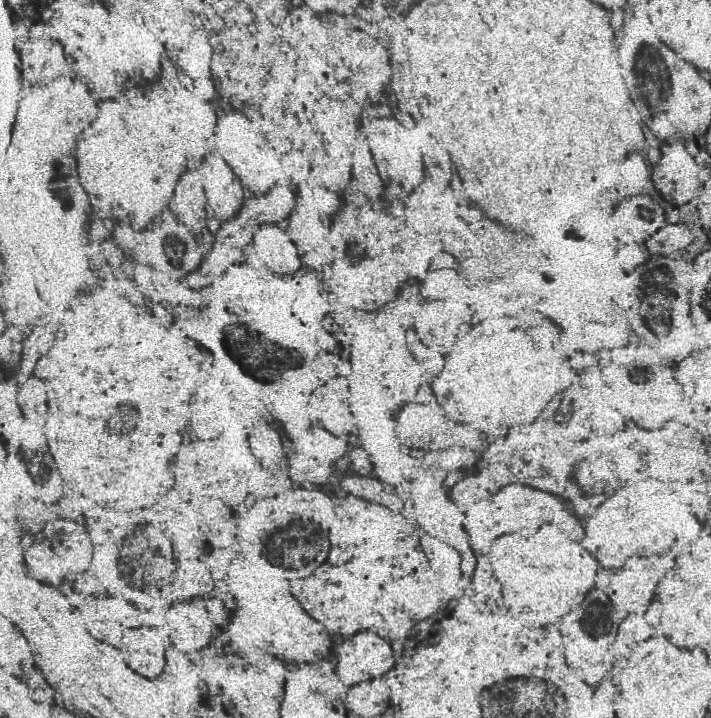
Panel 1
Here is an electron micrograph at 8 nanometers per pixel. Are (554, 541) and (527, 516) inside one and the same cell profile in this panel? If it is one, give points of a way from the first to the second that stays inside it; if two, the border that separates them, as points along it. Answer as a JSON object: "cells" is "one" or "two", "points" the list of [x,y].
{"cells":"two","points":[[488,555],[490,546],[492,546],[496,538],[504,534],[517,534],[522,538],[530,538],[544,524],[551,524],[568,540],[580,541]]}

